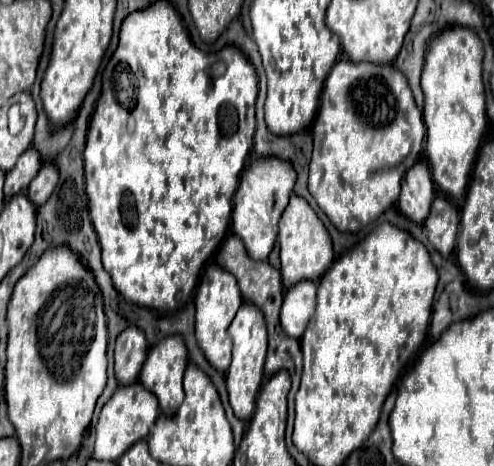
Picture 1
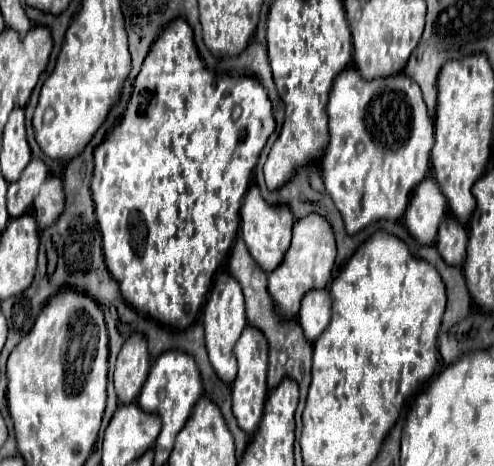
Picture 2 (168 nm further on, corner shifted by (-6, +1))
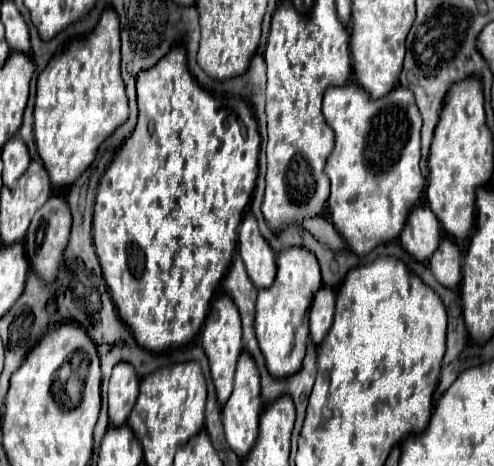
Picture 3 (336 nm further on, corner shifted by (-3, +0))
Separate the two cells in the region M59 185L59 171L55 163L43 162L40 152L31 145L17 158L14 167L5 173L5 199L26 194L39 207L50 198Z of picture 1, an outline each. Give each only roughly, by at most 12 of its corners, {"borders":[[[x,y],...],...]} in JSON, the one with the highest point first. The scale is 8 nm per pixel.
{"borders":[[[33,145],[5,173],[5,199],[26,194],[42,164]],[[43,162],[26,195],[35,207],[59,185],[57,166]]]}

